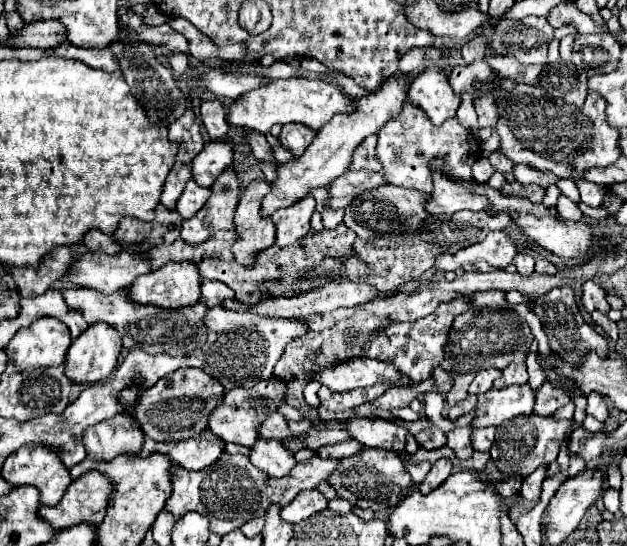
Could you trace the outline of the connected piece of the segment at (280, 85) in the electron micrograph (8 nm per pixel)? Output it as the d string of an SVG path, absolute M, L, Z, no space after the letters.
M288 78L288 80L268 80L268 84L244 92L238 96L228 108L228 122L234 126L244 126L268 134L274 124L288 124L300 122L314 130L320 130L336 112L350 112L352 100L342 94L342 90L334 84L322 80L308 80L308 78Z

